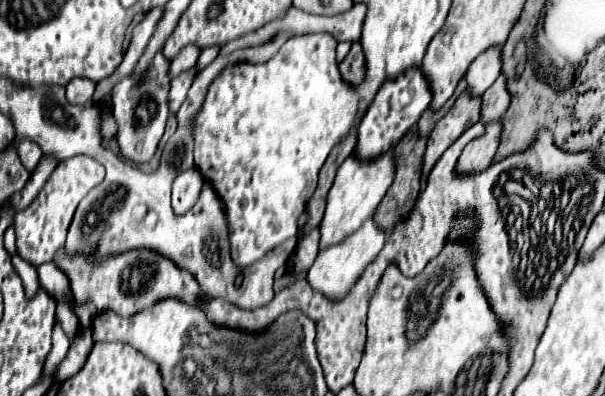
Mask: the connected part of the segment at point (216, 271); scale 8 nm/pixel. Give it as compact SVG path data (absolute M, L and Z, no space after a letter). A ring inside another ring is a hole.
M279 35L265 45L241 49L241 51L235 51L227 57L217 57L209 67L205 67L195 77L187 99L183 101L181 109L177 111L179 127L173 133L173 137L167 141L165 157L161 161L161 167L155 173L147 175L147 173L139 171L139 167L135 167L131 163L123 163L119 155L105 157L103 165L107 169L107 175L105 175L103 183L93 187L89 191L89 195L79 203L73 223L69 227L65 251L77 253L85 247L95 247L97 255L105 259L105 257L127 253L133 249L151 249L151 251L171 259L177 267L189 271L197 279L197 283L201 287L201 299L205 299L205 301L225 299L245 311L253 311L253 309L267 305L275 297L273 273L277 271L277 267L285 265L285 261L293 253L293 245L281 245L275 251L269 251L261 261L249 265L245 295L237 295L233 281L235 281L235 275L241 273L241 269L235 267L229 257L229 241L227 241L221 199L217 197L217 193L213 193L213 187L209 183L205 183L195 207L185 215L177 215L171 207L171 179L179 171L193 167L193 143L195 141L191 135L193 133L191 125L195 123L195 115L201 109L207 89L213 83L213 79L225 67L231 67L237 63L265 63L265 61L269 61L287 39L289 39L289 35ZM203 245L205 245L205 255L203 255Z

